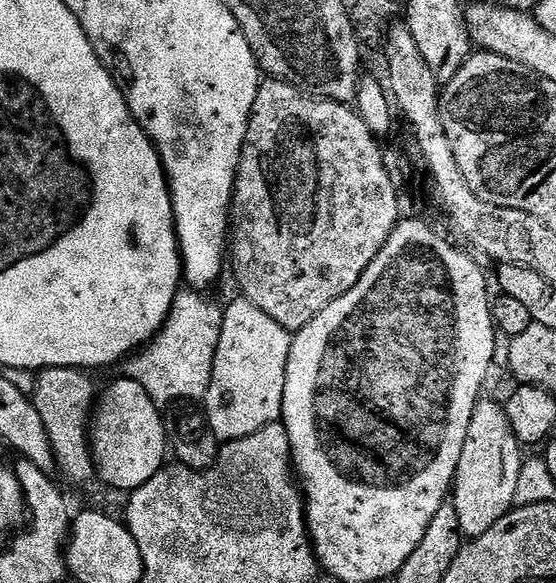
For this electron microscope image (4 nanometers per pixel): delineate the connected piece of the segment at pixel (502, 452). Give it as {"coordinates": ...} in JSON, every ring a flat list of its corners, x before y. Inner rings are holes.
{"coordinates":[[482,398,473,411,451,488,451,502,455,505,455,513,459,513,461,534,466,540,483,537,495,521,502,519,515,506,523,444,515,437,504,406,493,399]]}

